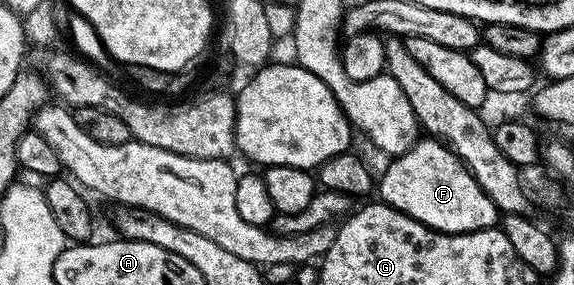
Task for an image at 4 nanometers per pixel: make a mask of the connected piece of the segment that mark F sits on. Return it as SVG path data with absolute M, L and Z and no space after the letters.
M422 137L408 153L391 158L386 172L380 175L376 191L381 202L395 207L400 213L412 217L434 231L447 231L449 235L462 235L466 231L485 231L499 222L498 206L480 189L476 177L458 160L445 143Z

